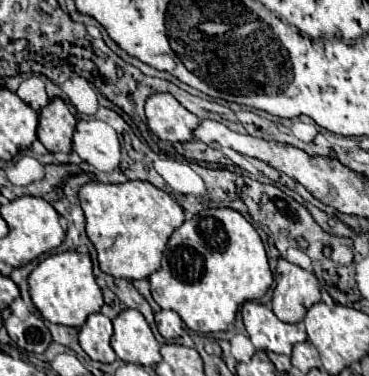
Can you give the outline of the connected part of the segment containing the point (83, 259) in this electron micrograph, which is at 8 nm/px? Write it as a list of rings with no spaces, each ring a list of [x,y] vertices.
[[[65,251],[45,257],[29,275],[29,291],[41,315],[47,321],[59,325],[81,327],[91,313],[97,313],[103,307],[103,295],[99,285],[95,283],[93,263],[89,253]]]

